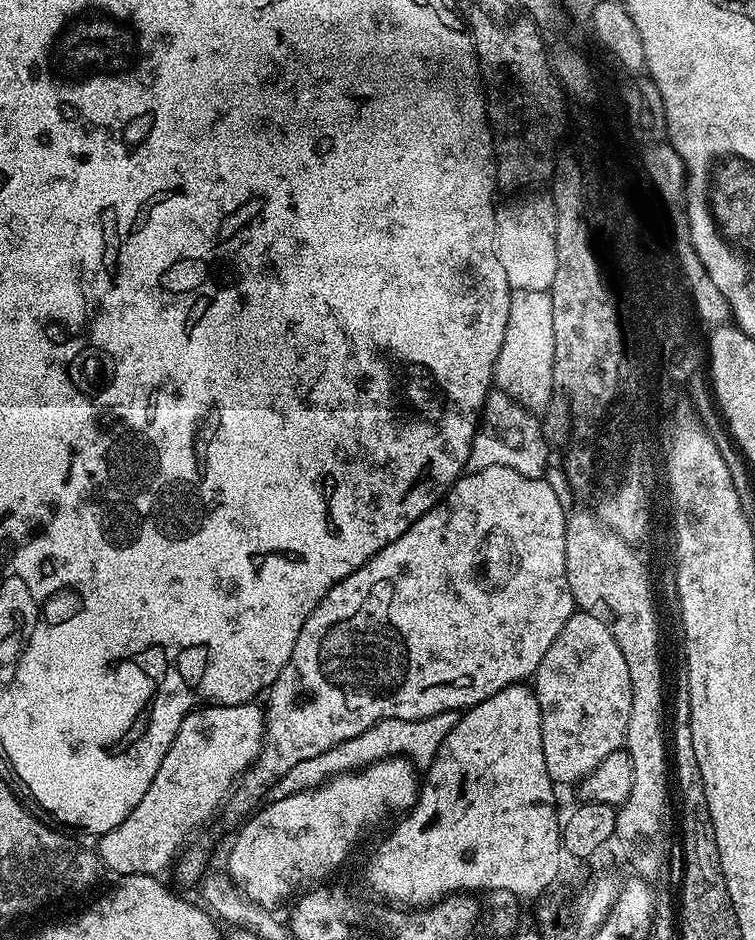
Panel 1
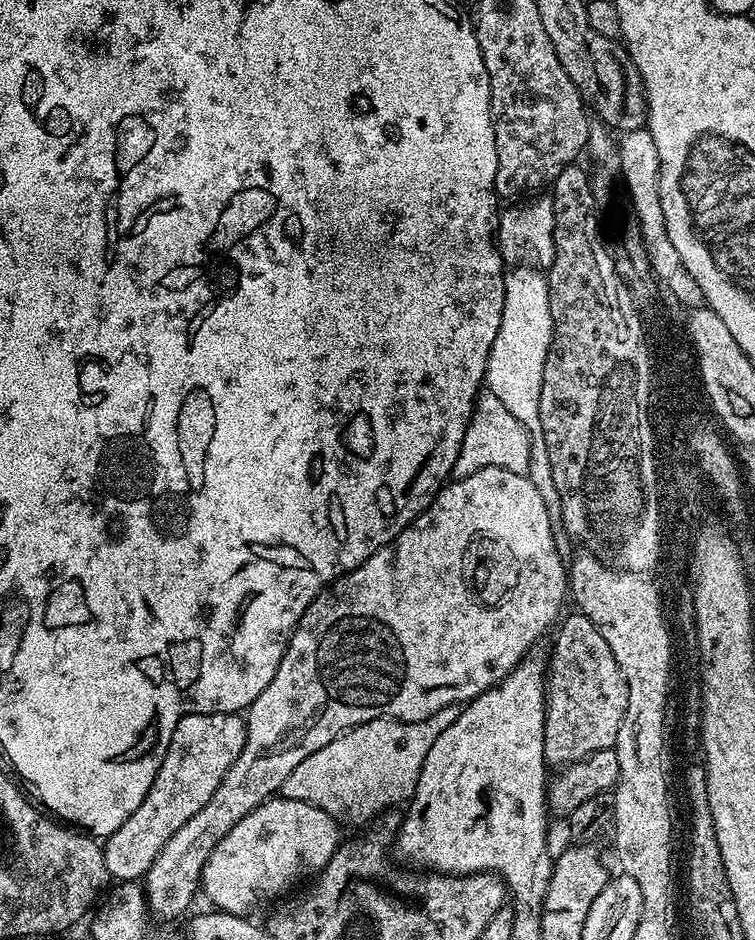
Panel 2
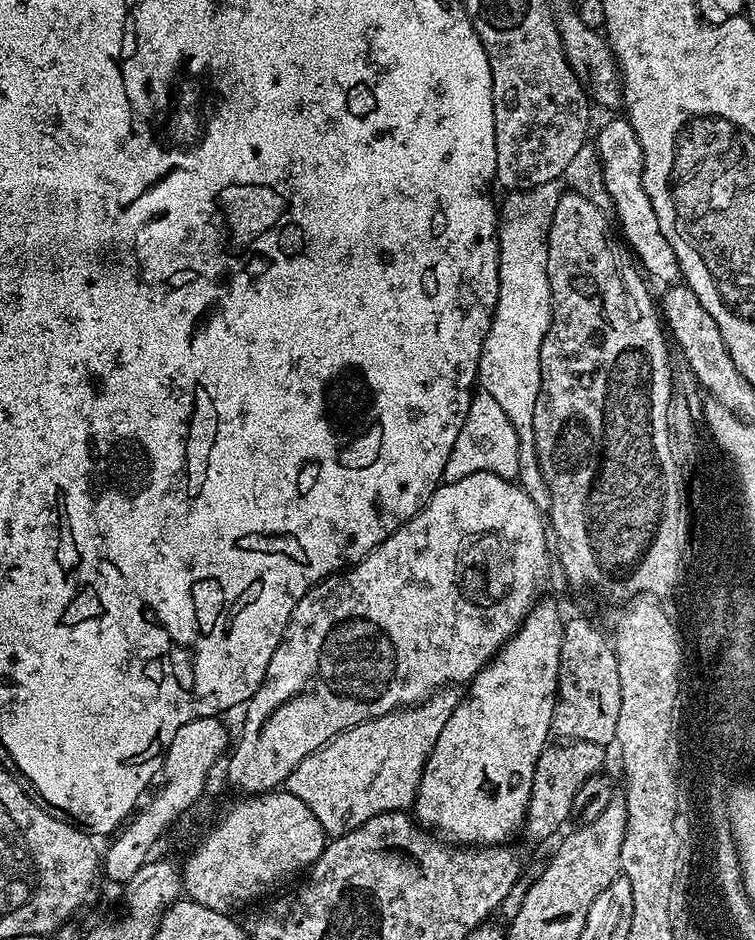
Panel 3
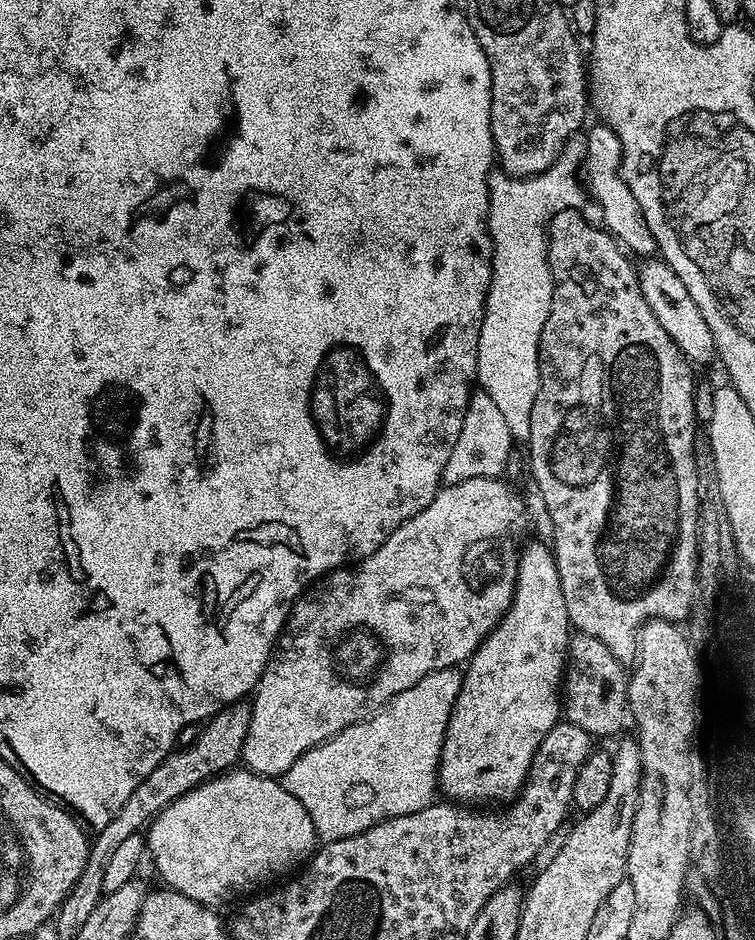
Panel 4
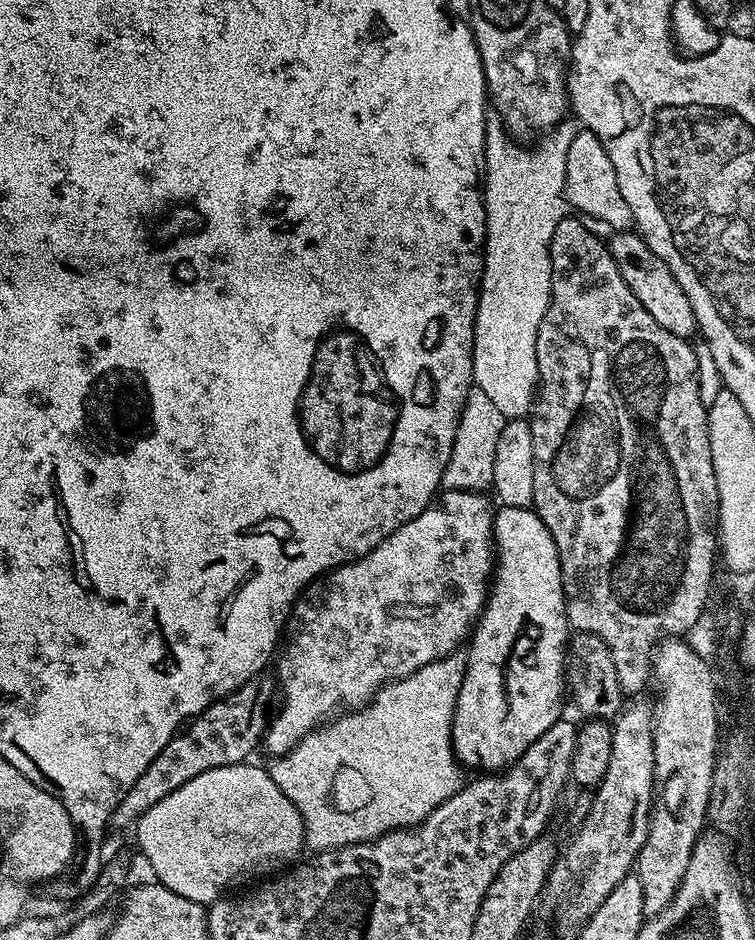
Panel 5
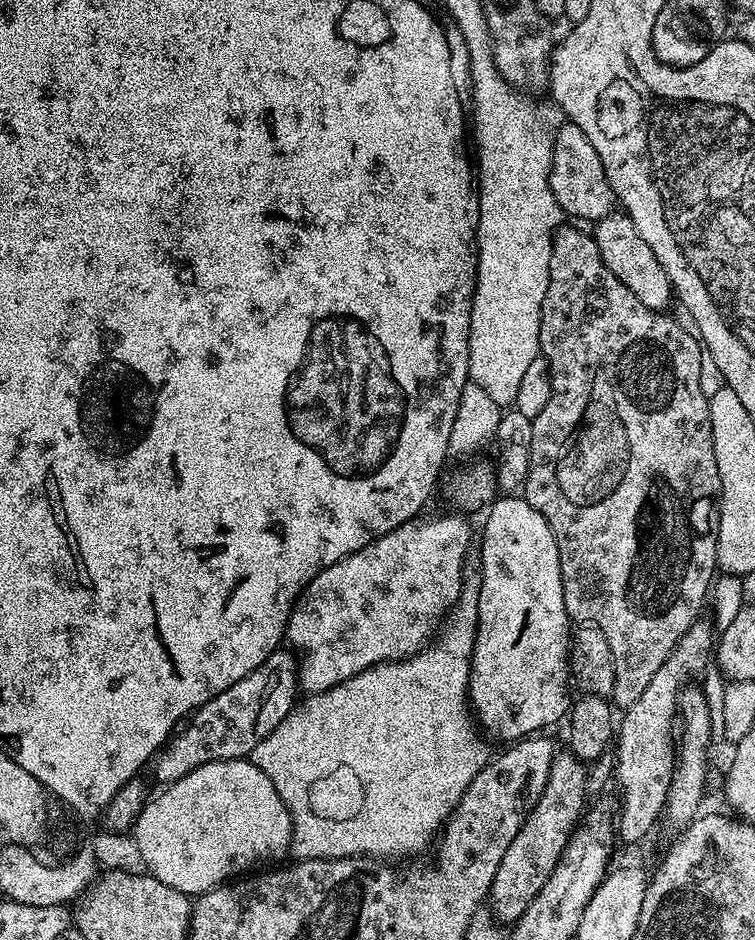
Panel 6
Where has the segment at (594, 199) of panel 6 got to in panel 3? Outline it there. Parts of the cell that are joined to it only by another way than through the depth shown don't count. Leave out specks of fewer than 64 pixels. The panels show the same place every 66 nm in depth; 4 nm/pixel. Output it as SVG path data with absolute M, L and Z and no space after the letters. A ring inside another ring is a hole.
M620 118L601 126L596 140L594 136L594 147L602 166L604 192L612 199L612 204L616 207L616 216L620 219L620 228L624 231L623 243L628 243L632 247L633 254L637 256L637 263L650 278L656 278L664 286L677 283L681 279L677 255L671 249L670 242L667 242L658 218L655 217L649 195L642 186L644 155L638 136L634 134L627 119Z

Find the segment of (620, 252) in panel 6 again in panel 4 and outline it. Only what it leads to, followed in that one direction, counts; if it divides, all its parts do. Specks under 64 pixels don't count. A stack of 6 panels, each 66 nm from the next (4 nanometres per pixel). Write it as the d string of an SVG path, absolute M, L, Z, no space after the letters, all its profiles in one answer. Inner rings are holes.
M644 258L639 261L635 269L636 278L640 283L642 298L646 298L646 306L654 310L658 318L658 326L670 334L670 338L682 350L682 354L693 365L708 364L711 360L717 359L716 347L714 346L714 334L710 334L710 326L706 326L706 318L702 318L702 310L698 310L698 305L694 298L690 298L690 290L670 270L668 263L659 258Z

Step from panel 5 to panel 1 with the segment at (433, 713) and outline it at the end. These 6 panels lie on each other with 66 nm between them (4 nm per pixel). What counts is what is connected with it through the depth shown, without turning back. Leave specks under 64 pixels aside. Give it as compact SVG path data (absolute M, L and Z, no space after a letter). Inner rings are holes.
M443 712L437 716L430 716L427 720L383 720L378 722L370 730L366 730L314 758L306 758L306 762L298 762L298 766L286 770L286 774L282 774L282 778L277 784L268 789L267 799L269 801L281 800L309 788L318 788L334 776L367 768L377 760L407 758L417 765L427 766L432 763L446 734L450 734L450 730L454 730L454 726L460 718L460 712Z

